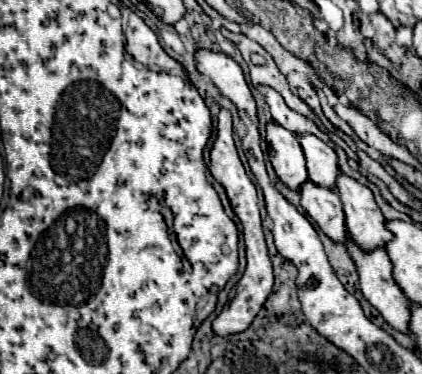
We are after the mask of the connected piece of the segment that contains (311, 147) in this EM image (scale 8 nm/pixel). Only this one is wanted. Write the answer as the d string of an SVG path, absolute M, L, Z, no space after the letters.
M303 135L299 137L299 143L307 159L309 179L313 183L319 183L321 187L331 187L331 191L335 191L335 175L339 175L341 171L337 153L315 135Z

